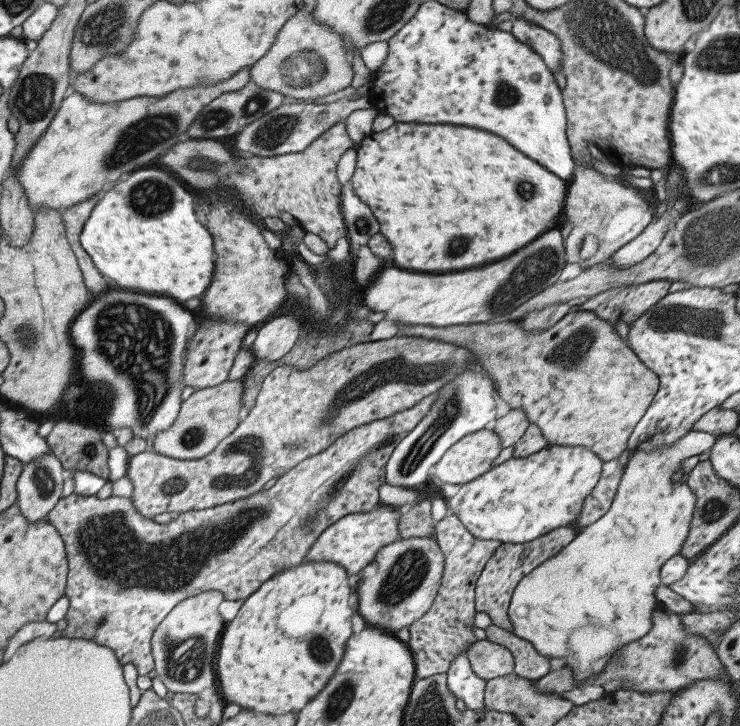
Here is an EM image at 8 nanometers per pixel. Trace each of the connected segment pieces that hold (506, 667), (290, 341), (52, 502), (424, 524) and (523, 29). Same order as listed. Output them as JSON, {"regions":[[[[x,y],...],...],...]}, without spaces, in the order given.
{"regions":[[[[488,639],[473,642],[467,648],[472,670],[485,681],[514,673],[515,660],[505,646]]],[[[286,312],[264,323],[250,346],[255,360],[280,360],[293,351],[300,336],[300,325],[296,312]]],[[[52,452],[23,463],[18,477],[16,506],[31,523],[46,518],[62,498],[63,480],[67,475],[60,459]]],[[[431,500],[399,507],[398,532],[402,539],[434,536],[435,521],[431,517]]],[[[512,18],[513,27],[511,33],[524,44],[528,44],[534,52],[541,54],[548,68],[554,73],[561,68],[561,42],[558,36],[549,30],[530,22],[528,19]]]]}

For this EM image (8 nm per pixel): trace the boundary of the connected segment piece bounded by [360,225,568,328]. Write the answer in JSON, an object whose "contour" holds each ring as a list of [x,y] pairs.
{"contour":[[[561,225],[556,230],[542,234],[516,254],[480,270],[432,276],[398,268],[386,268],[384,272],[381,269],[372,283],[363,288],[360,300],[369,316],[382,317],[394,324],[442,328],[486,323],[528,302],[558,281],[568,262],[560,231]]]}

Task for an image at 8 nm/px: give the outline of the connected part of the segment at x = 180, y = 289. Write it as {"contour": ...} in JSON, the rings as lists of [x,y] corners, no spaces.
{"contour":[[[142,168],[130,172],[92,209],[79,238],[82,248],[90,255],[100,274],[124,290],[170,296],[176,302],[184,303],[200,296],[212,280],[214,246],[210,232],[196,216],[191,192],[196,191],[184,180],[178,181],[171,171]]]}

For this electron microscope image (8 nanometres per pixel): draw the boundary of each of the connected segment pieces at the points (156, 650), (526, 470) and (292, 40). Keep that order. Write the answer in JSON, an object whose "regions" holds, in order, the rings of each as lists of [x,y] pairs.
{"regions":[[[[217,590],[188,597],[179,602],[155,628],[151,638],[153,661],[157,678],[169,692],[199,695],[202,690],[214,687],[212,664],[218,649],[216,642],[225,627],[218,606],[224,599],[224,593]]],[[[548,444],[542,450],[539,450],[530,456],[524,458],[509,458],[502,464],[492,467],[490,471],[485,472],[482,476],[475,478],[472,482],[461,485],[458,493],[447,501],[447,508],[450,514],[456,515],[462,521],[462,524],[464,524],[464,526],[480,540],[499,540],[499,542],[502,543],[512,544],[527,543],[528,541],[534,540],[539,536],[544,536],[557,528],[574,524],[583,507],[584,499],[593,491],[593,488],[599,481],[602,467],[603,460],[595,453],[595,451],[588,450],[586,447],[569,447]]],[[[302,9],[283,24],[268,52],[251,66],[251,81],[259,87],[282,93],[296,101],[314,101],[340,92],[354,80],[354,70],[342,38],[341,34],[334,32],[328,25],[317,23],[312,13]]]]}

